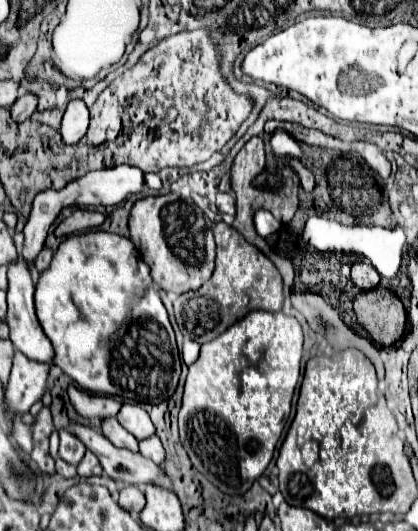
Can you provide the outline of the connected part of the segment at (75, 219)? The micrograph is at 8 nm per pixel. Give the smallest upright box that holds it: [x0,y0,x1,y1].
[55,210,105,236]

